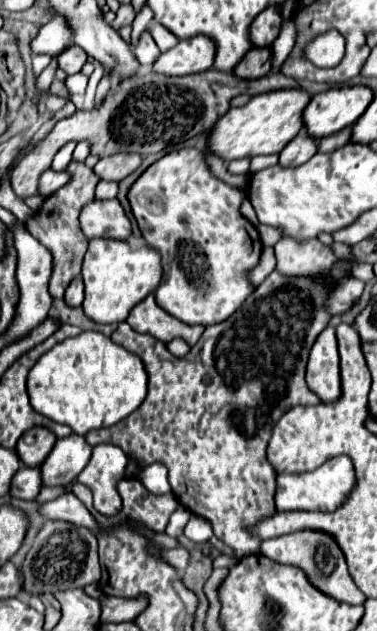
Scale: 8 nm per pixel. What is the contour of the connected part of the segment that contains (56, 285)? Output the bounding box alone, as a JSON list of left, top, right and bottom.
[26,162,100,298]

